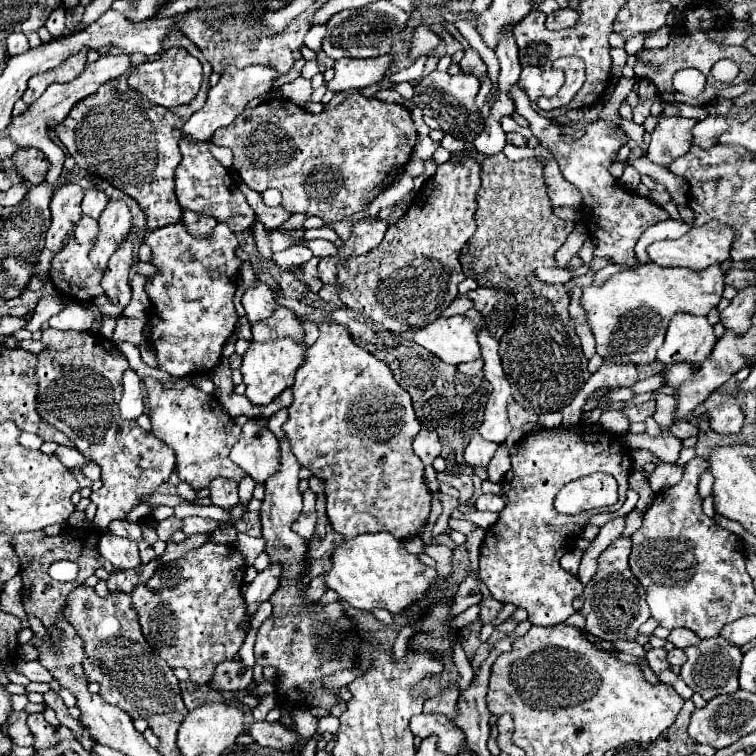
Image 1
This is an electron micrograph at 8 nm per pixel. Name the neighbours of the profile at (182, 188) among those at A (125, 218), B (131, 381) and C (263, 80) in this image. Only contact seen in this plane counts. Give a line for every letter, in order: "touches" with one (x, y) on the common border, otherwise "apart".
A: apart
B: apart
C: touches (193, 139)

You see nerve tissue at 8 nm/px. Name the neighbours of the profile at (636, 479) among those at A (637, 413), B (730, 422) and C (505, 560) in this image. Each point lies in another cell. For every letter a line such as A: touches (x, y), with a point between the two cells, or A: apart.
A: apart
B: apart
C: touches (628, 477)

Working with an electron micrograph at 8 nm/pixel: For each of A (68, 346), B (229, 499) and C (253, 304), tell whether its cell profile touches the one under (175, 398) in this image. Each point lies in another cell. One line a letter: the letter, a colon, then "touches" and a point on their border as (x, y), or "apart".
A: touches (166, 446)
B: touches (221, 477)
C: apart

